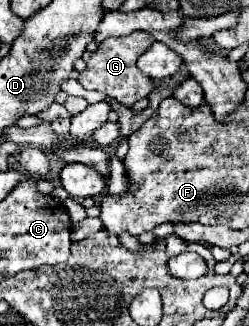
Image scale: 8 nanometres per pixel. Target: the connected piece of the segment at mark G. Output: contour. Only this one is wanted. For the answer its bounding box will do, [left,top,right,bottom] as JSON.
[78,32,156,106]

